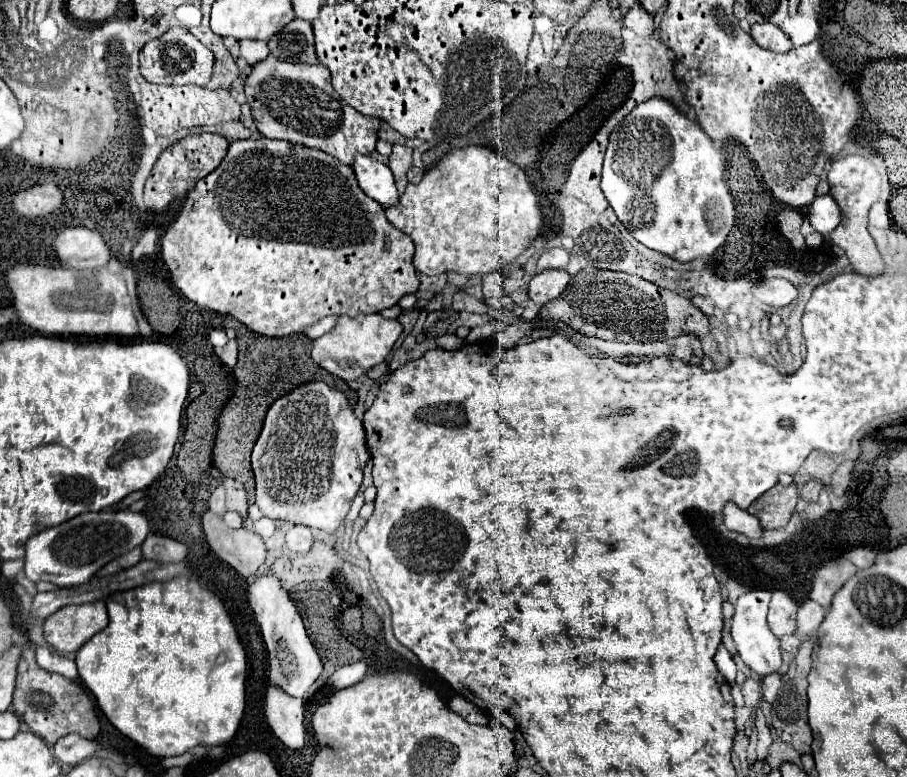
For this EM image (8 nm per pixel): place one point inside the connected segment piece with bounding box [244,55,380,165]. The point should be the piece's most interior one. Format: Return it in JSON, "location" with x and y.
{"location":[289,101]}

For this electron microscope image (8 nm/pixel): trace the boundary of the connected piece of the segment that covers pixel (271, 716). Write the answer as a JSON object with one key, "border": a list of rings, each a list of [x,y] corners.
{"border":[[[268,685],[264,697],[266,721],[274,735],[290,749],[298,751],[306,747],[306,727],[304,727],[304,701],[294,699],[280,691],[278,687]]]}

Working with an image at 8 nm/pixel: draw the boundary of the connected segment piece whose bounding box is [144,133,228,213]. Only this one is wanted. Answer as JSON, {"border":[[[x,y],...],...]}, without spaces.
{"border":[[[214,133],[190,135],[182,141],[178,141],[176,145],[168,147],[166,151],[162,151],[162,155],[154,163],[154,169],[148,175],[146,185],[144,185],[146,209],[154,211],[154,213],[162,213],[174,199],[186,197],[198,179],[206,177],[222,163],[226,151],[228,151],[228,141],[222,135],[214,135]]]}

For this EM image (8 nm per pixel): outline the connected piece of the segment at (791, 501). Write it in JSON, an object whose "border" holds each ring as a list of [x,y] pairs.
{"border":[[[774,485],[772,489],[768,489],[762,497],[758,497],[758,501],[754,501],[754,505],[750,505],[746,511],[754,517],[760,519],[764,529],[778,529],[784,527],[796,507],[798,501],[798,491],[796,485]]]}

